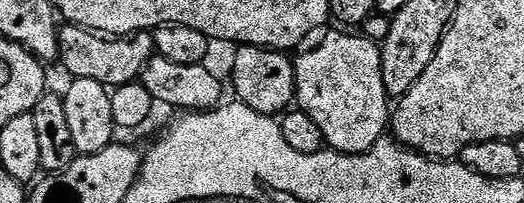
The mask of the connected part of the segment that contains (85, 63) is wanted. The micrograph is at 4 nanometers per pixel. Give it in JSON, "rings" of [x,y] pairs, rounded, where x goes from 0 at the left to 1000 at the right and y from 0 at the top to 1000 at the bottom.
{"rings":[[[130,108],[115,123],[113,315],[118,315],[139,394],[174,384],[210,443],[256,409],[296,266],[292,163],[284,148],[256,158],[237,187],[210,187]]]}

